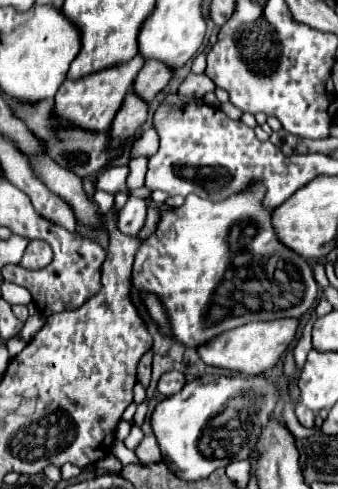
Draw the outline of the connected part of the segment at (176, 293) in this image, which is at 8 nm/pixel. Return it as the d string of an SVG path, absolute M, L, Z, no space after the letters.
M255 184L245 192L233 194L221 202L203 200L195 194L187 196L177 208L145 200L147 208L159 212L157 230L141 242L133 264L133 286L151 288L167 308L175 338L189 348L199 348L211 338L239 328L255 320L301 318L313 308L317 298L317 282L305 258L287 250L271 228L271 210L263 210L263 186Z

